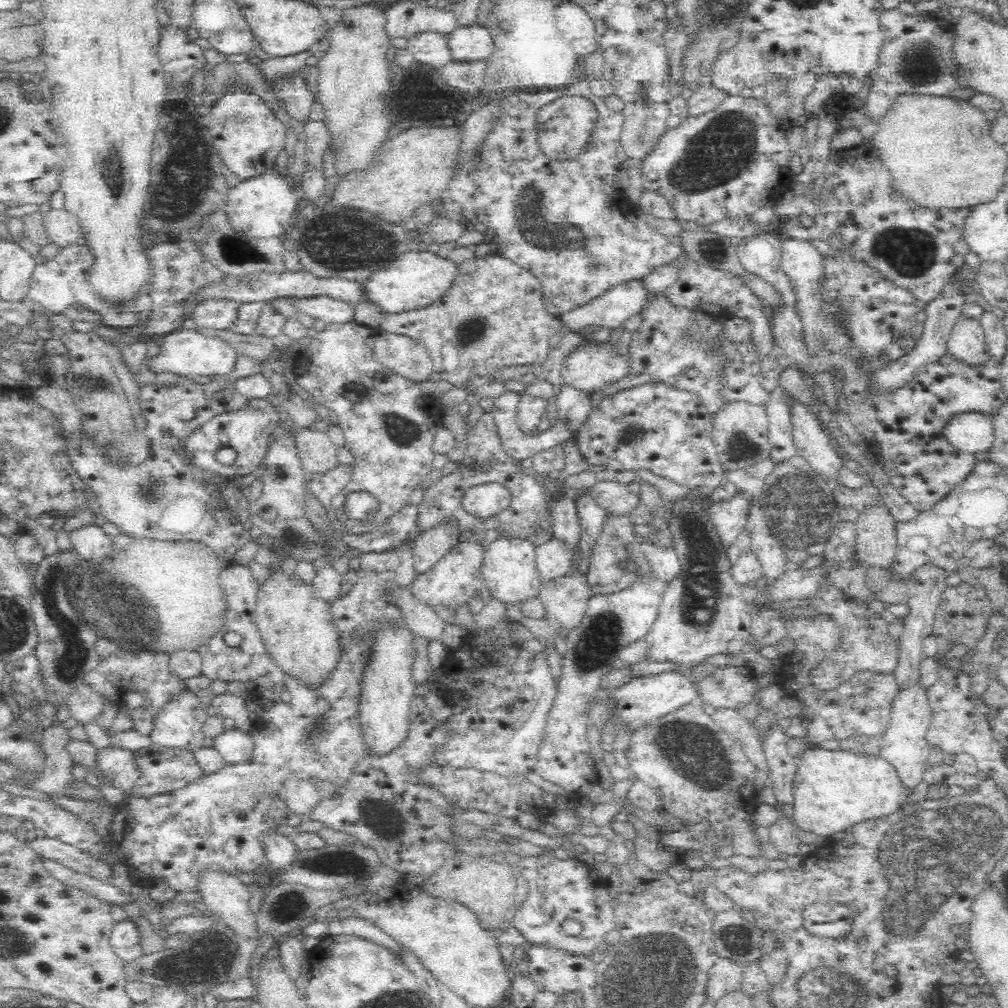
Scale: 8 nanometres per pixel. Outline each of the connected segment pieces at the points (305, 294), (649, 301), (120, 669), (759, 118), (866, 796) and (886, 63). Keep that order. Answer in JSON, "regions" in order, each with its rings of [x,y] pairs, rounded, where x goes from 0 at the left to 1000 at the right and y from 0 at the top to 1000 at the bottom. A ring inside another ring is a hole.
{"regions":[[[[291,264],[284,270],[264,270],[254,269],[242,272],[242,274],[226,275],[222,274],[220,278],[214,278],[214,280],[206,280],[198,286],[194,286],[187,296],[181,298],[179,301],[183,305],[183,312],[181,312],[180,325],[193,326],[195,327],[195,321],[191,319],[189,315],[190,306],[197,300],[208,297],[228,297],[236,302],[242,301],[269,301],[276,297],[294,297],[294,296],[306,296],[310,294],[324,294],[333,299],[343,300],[350,305],[354,302],[367,302],[371,304],[377,313],[382,310],[378,302],[373,302],[365,293],[362,287],[362,281],[349,280],[349,278],[341,278],[341,276],[328,276],[315,275],[310,273],[306,269],[299,268],[298,266]]],[[[655,291],[639,298],[635,313],[637,313],[635,323],[623,331],[622,339],[618,343],[621,347],[623,369],[615,377],[597,386],[595,391],[598,397],[624,385],[657,379],[665,385],[690,391],[705,410],[710,409],[718,400],[716,396],[712,396],[712,390],[710,390],[714,382],[714,372],[712,372],[714,362],[706,352],[700,355],[700,350],[694,346],[688,346],[677,334],[677,327],[685,321],[683,316],[685,309],[681,305],[671,304],[661,293]]],[[[118,643],[105,655],[98,658],[97,663],[84,669],[83,678],[92,682],[100,689],[110,692],[117,702],[126,703],[131,707],[135,725],[140,730],[149,731],[153,718],[153,706],[159,704],[173,687],[184,683],[184,677],[171,671],[167,664],[167,649],[162,647],[133,647],[123,649]]],[[[746,93],[746,97],[740,99],[732,94],[721,94],[706,111],[690,117],[678,117],[673,127],[662,129],[655,135],[651,145],[637,157],[635,188],[657,194],[678,218],[686,218],[695,225],[718,217],[745,217],[751,208],[764,206],[788,180],[782,164],[786,146],[780,138],[784,125],[780,119],[768,121],[770,119],[763,113],[755,94]],[[754,177],[760,179],[758,183],[768,185],[758,185],[758,188],[752,190],[750,183],[754,183]]],[[[800,739],[799,745],[791,749],[785,813],[790,824],[798,831],[801,826],[807,826],[820,834],[823,829],[838,824],[845,817],[887,808],[901,796],[903,788],[905,784],[893,776],[887,760],[873,750]]],[[[891,9],[878,11],[872,19],[878,44],[875,46],[871,67],[864,71],[860,101],[851,111],[864,122],[872,122],[879,114],[881,105],[895,91],[911,91],[931,95],[959,98],[960,88],[954,88],[946,78],[943,56],[943,21],[930,18],[900,16]]]]}

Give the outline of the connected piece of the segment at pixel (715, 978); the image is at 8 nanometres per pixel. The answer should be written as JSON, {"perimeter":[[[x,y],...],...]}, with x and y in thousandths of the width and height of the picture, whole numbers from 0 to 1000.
{"perimeter":[[[712,950],[704,960],[704,974],[702,974],[702,990],[710,994],[722,986],[734,982],[736,972],[736,956],[722,950]]]}

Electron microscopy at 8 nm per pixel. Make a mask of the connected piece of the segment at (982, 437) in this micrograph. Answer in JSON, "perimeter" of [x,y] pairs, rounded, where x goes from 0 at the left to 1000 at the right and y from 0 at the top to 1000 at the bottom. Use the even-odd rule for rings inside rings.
{"perimeter":[[[968,408],[945,413],[937,430],[954,449],[981,448],[987,438],[985,413]]]}

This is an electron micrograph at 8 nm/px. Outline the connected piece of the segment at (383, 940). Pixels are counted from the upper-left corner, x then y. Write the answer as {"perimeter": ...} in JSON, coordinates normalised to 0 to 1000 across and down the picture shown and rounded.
{"perimeter":[[[338,908],[326,917],[326,929],[347,929],[348,931],[365,933],[368,937],[379,938],[379,940],[383,940],[386,944],[389,944],[389,947],[395,949],[398,956],[405,961],[405,957],[401,953],[401,940],[397,937],[393,937],[387,929],[378,925],[373,918],[365,914],[353,912],[349,909],[346,911],[340,910]]]}

